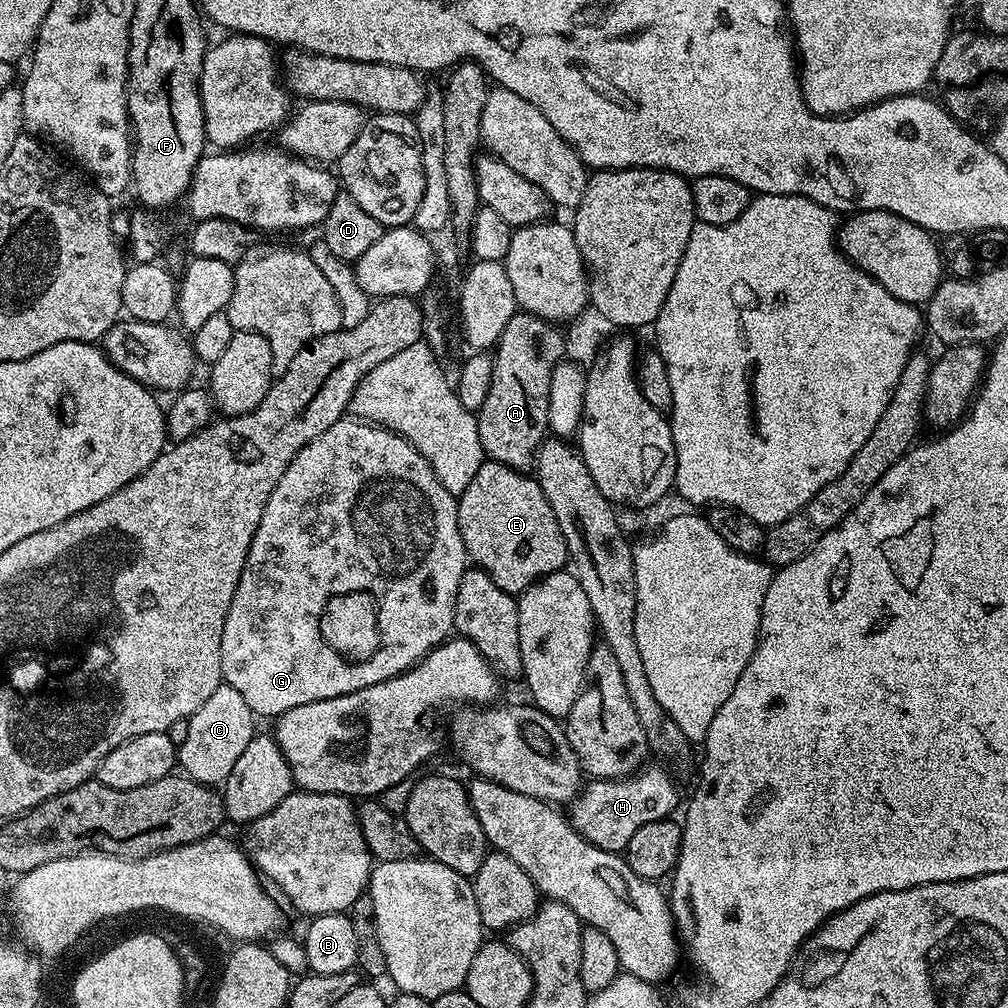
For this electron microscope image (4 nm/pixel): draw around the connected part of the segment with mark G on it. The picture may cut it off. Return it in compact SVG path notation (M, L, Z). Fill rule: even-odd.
M341 418L338 422L334 422L334 426L330 426L330 430L322 430L322 434L318 434L318 438L314 438L314 442L310 442L306 446L302 446L302 450L298 450L298 454L294 458L294 462L290 462L290 466L286 466L286 474L282 474L282 478L278 478L278 486L274 486L274 494L270 494L270 502L266 502L266 510L262 510L262 522L258 522L258 530L254 534L254 538L250 542L250 550L246 554L246 562L242 570L242 578L238 578L238 586L234 590L234 598L230 602L230 610L226 614L226 626L222 626L222 650L220 651L220 661L222 662L222 680L223 683L229 684L234 690L238 690L238 694L242 694L242 698L246 698L246 706L250 706L250 710L257 716L269 716L275 718L283 714L286 710L294 710L294 706L306 706L306 702L322 702L326 698L338 698L342 694L354 694L354 690L362 690L366 686L374 686L378 682L386 682L390 678L400 675L411 668L413 664L419 664L437 644L443 644L445 640L449 639L450 633L453 631L454 625L452 619L454 618L454 602L458 594L458 586L462 582L462 574L466 567L466 553L464 551L464 543L462 542L462 534L458 530L458 510L456 509L457 497L446 490L442 486L442 482L436 477L434 470L431 468L429 462L418 452L418 450L407 441L406 438L399 436L399 434L391 432L390 429L381 428L377 424L365 423L361 419L355 418ZM374 578L378 580L396 580L398 584L388 584L390 592L392 592L392 620L390 628L382 628L382 642L377 642L376 646L372 648L370 654L366 654L370 660L350 660L334 642L330 644L326 638L322 638L322 622L328 624L328 604L336 598L346 598L344 590L350 586L350 582L356 580L370 580Z

